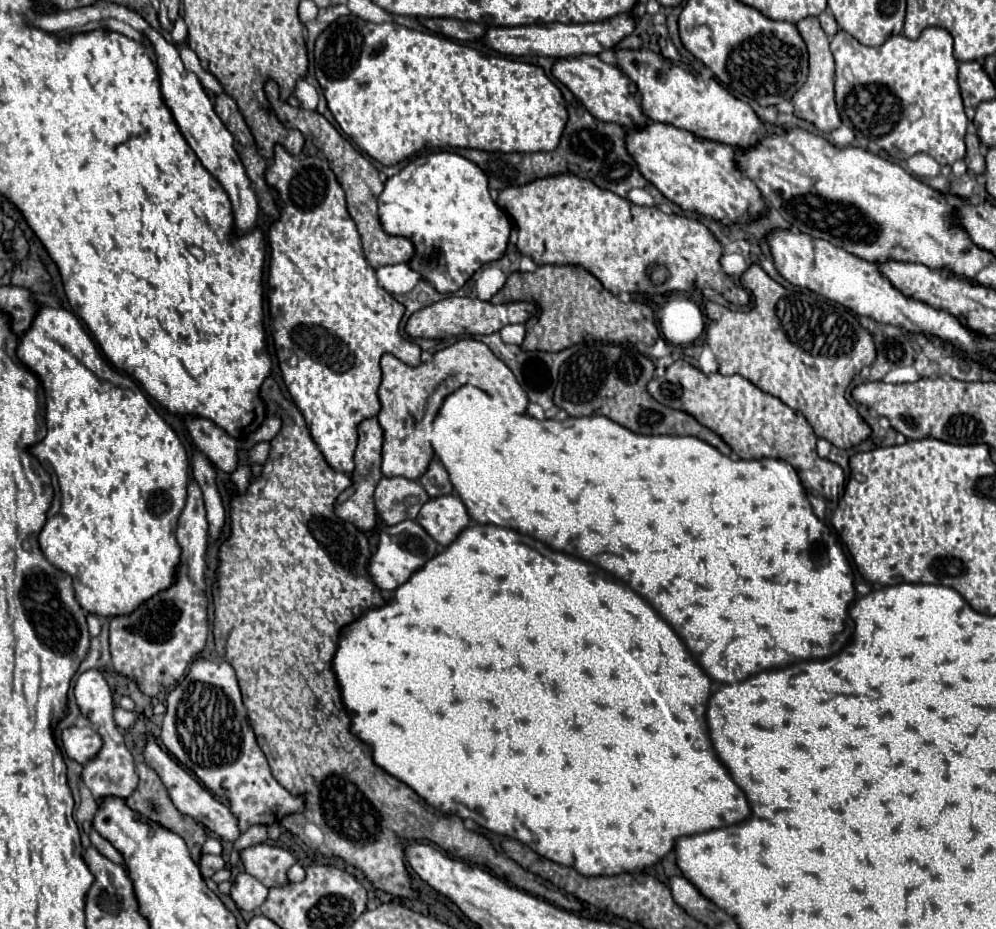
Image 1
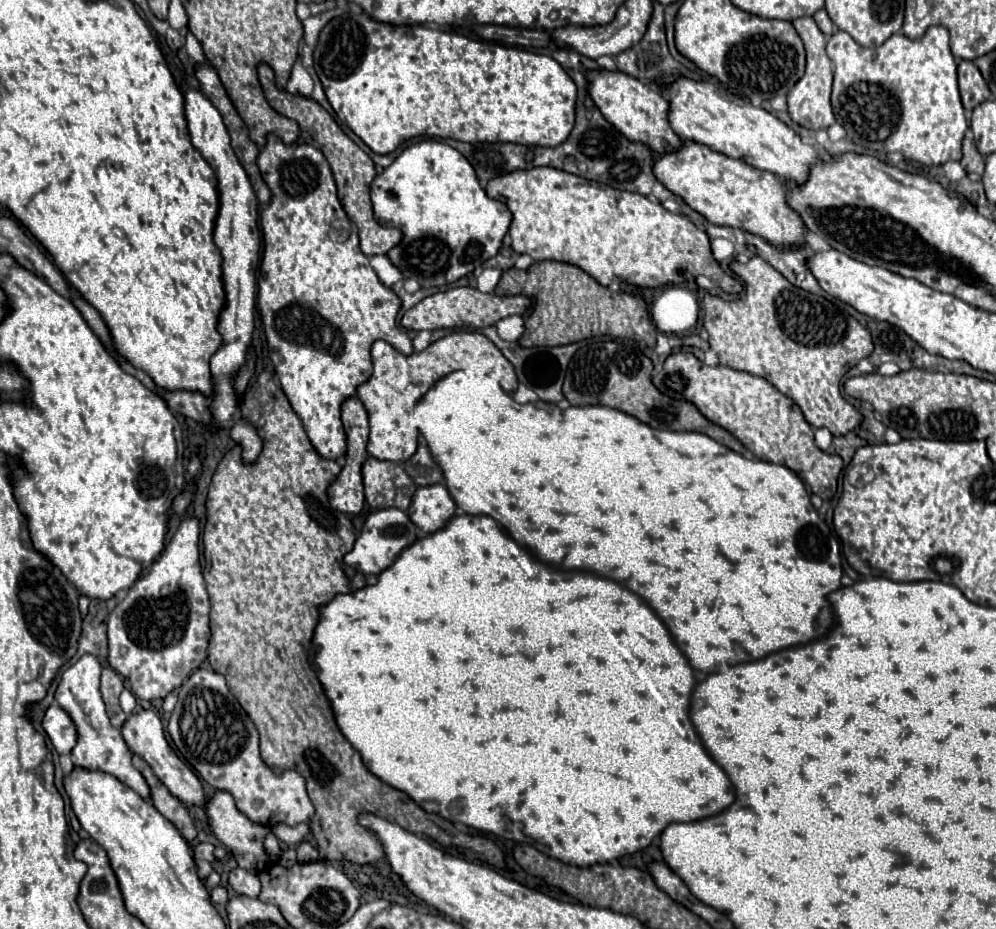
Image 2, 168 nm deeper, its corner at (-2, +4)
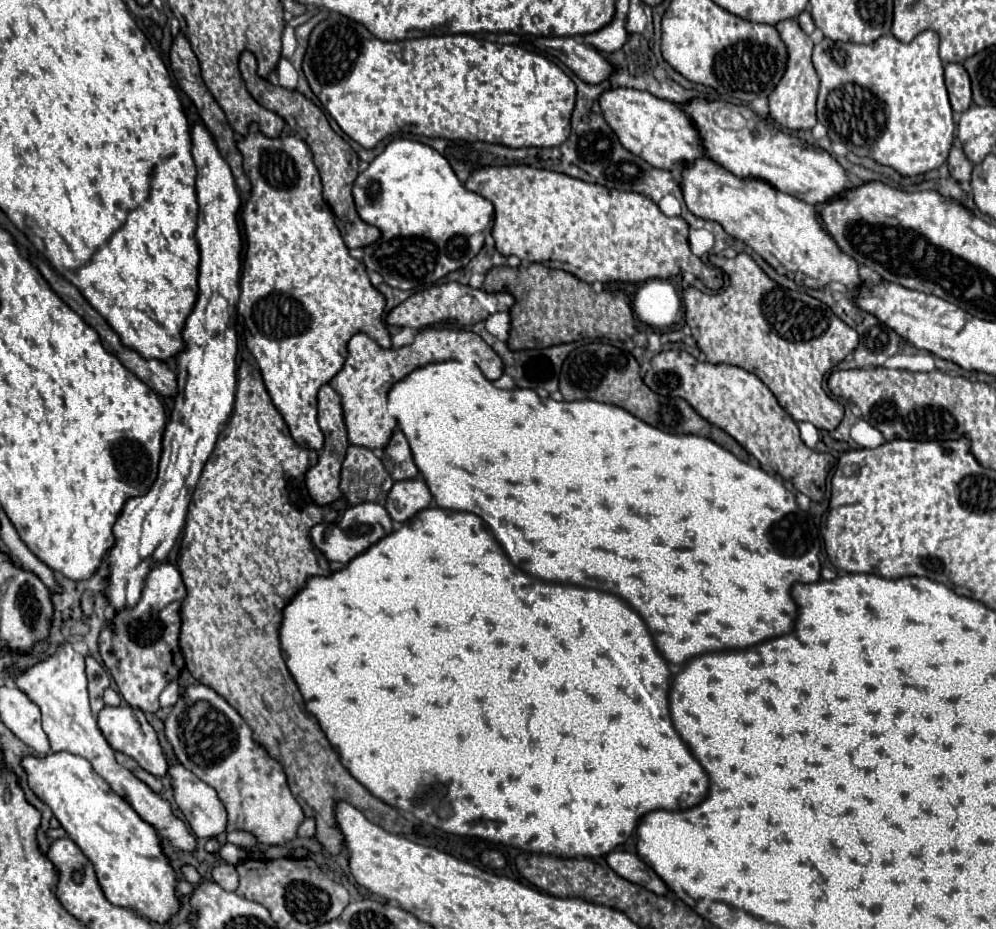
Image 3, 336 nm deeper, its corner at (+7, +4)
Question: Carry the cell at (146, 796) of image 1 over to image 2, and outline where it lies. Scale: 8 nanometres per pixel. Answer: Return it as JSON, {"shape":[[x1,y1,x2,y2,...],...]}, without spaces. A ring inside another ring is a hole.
{"shape":[[134,755,134,757,132,757,132,763,134,763,134,767,144,775,146,783,150,785,154,807,156,807,170,823,174,823,174,827,184,835,186,841,192,841,192,839,196,837,196,827,194,827,192,819,190,819,190,815,188,815,184,803,182,803,180,799,176,799,176,797,164,787,164,783,160,783,160,779,152,773,150,765,148,765,144,759,140,759,138,755]]}

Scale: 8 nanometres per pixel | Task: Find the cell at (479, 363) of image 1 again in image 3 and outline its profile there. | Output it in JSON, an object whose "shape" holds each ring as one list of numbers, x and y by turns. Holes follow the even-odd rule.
{"shape":[[425,329,419,331,415,335,415,341,403,349,381,349,369,335,365,333,357,333,351,337,349,341,349,357,347,363,343,365,343,369,331,379,331,387,341,395,341,405,345,411,345,423,347,423,347,433,349,433,349,443,357,445,357,447,367,447,367,449,383,449,387,445,387,439,391,439,391,431,397,427,397,419,387,411,387,391,391,391,391,387,399,381,405,379,411,371,425,367,427,363,441,363,447,359,455,359,455,361,463,361,463,357,471,357,477,367,483,371,483,375,491,381,499,379,503,375,503,361,499,359,499,355,495,355,495,351,491,351,491,347,473,331,451,331,451,329]]}

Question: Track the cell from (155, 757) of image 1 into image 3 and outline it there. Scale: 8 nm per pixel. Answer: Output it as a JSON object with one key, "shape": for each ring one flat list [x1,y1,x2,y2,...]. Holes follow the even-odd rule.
{"shape":[[119,705,119,707,105,707,99,715,97,715,97,721,99,721,99,729,101,733,105,735,105,739,109,741,109,745,115,749,115,751,121,751,129,757,133,757,145,771,149,771,151,775,155,777,167,777,167,769,169,769,169,761,165,757,165,751,157,739,157,733,155,729,151,727,151,723,147,721,145,713,143,711,135,711,133,707,129,705]]}

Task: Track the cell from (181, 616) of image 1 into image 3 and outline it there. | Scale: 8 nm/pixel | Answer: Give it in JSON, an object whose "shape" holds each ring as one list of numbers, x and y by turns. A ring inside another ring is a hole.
{"shape":[[159,561,145,579,141,601,135,607,125,607,115,613,99,633,101,659,131,707,155,713,161,691,177,681,185,669,185,659,179,649,181,607,185,597,187,591,179,569,169,561]]}

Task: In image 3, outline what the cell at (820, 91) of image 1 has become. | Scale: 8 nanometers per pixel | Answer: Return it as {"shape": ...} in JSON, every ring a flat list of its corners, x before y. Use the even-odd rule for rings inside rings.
{"shape":[[785,19,775,25,779,31,783,43,789,49,789,61,787,61,787,71,775,91,769,95,769,109,771,117,789,129,813,129,817,123,817,111,815,111,815,101,817,101,817,91,819,91,819,75,815,75,815,67,811,63,811,51,813,51,813,41,803,33,799,23,795,19]]}

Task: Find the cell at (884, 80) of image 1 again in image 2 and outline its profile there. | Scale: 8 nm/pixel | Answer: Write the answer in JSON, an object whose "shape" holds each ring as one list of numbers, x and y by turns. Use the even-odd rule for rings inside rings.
{"shape":[[930,27,922,39,908,39,904,33,894,33,880,47,862,47,848,33,836,31,826,45,826,53,834,63,832,109,836,121,846,129,848,141,854,145,884,153,896,151,906,159,922,165,944,165,946,161,962,159,962,139,969,128,960,103,956,61,950,51,950,35,944,27]]}

